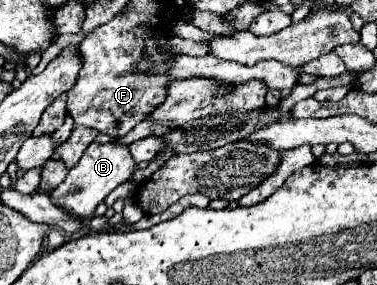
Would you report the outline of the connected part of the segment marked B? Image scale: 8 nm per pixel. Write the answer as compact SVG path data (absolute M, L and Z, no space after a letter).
M115 142L109 144L91 144L81 160L73 166L73 170L69 170L67 178L51 192L51 200L53 204L57 204L59 208L63 208L65 212L69 212L71 216L77 216L77 220L91 220L95 214L97 204L103 202L103 198L115 190L121 182L127 182L133 174L135 162L129 156L127 146L117 146Z

